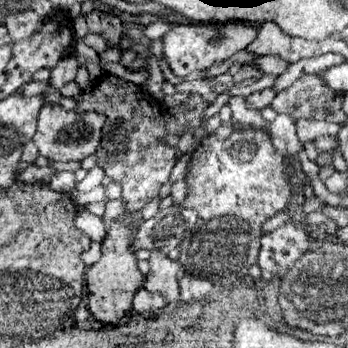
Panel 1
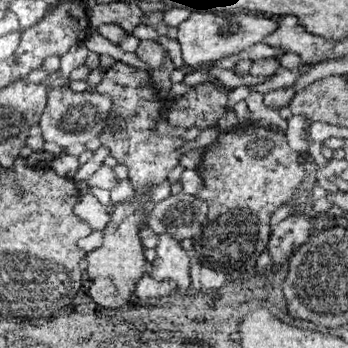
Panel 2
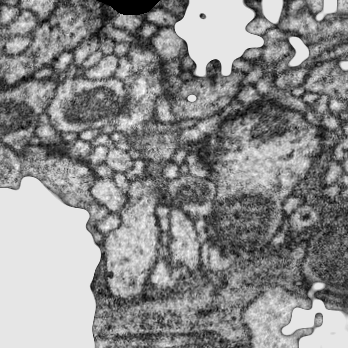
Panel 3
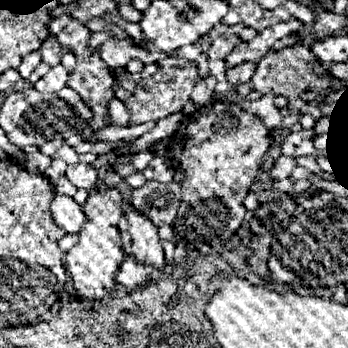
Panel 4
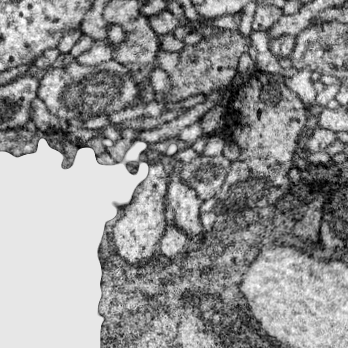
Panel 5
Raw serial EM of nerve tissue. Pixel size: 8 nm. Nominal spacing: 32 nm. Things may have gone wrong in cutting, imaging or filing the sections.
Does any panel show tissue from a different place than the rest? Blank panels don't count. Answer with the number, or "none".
none

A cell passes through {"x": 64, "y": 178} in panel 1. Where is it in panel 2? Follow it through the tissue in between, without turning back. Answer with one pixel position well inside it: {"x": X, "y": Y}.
{"x": 65, "y": 166}

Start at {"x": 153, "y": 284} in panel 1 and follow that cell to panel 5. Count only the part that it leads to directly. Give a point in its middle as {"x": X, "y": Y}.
{"x": 187, "y": 207}

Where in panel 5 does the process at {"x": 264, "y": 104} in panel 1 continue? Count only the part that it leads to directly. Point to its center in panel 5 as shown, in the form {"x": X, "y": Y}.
{"x": 283, "y": 47}

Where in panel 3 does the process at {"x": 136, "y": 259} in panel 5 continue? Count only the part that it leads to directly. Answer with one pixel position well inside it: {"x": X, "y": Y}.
{"x": 130, "y": 253}

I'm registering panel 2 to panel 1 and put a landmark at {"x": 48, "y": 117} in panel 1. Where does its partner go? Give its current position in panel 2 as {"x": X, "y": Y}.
{"x": 56, "y": 101}

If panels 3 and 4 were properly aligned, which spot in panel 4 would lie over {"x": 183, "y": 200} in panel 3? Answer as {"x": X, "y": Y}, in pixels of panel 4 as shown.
{"x": 144, "y": 210}

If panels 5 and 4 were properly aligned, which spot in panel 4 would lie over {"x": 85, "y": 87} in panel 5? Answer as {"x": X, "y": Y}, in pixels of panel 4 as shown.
{"x": 45, "y": 112}

